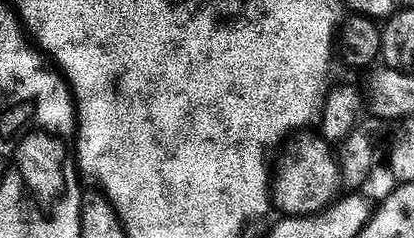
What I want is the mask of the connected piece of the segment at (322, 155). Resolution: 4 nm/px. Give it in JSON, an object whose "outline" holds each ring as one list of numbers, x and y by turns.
{"outline":[[308,135,297,136,283,150,284,158,281,159,280,166,275,166,274,169,272,197,275,208,281,209,280,213,285,218,318,216,341,199,340,188,344,189,346,185,341,158,334,145,320,135,304,136]]}

